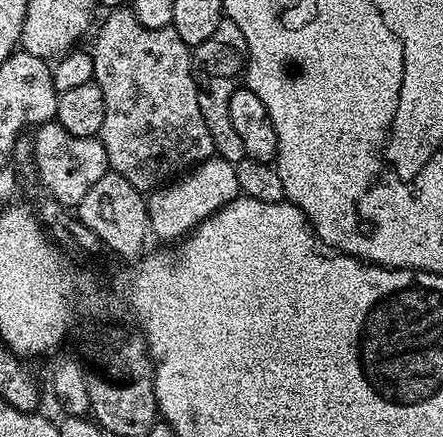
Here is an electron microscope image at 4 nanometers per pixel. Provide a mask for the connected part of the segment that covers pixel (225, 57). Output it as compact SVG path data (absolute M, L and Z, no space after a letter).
M223 17L222 22L216 24L216 32L212 32L212 36L208 36L208 40L204 40L199 46L193 47L192 61L194 63L194 79L198 85L200 116L204 116L204 124L208 124L208 136L212 136L214 154L224 160L236 163L245 158L246 153L244 152L244 143L240 140L239 134L236 133L236 128L232 128L232 120L228 117L228 104L232 100L232 92L236 92L240 88L240 83L246 72L244 32L240 32L240 28L236 28L236 24L230 18Z

